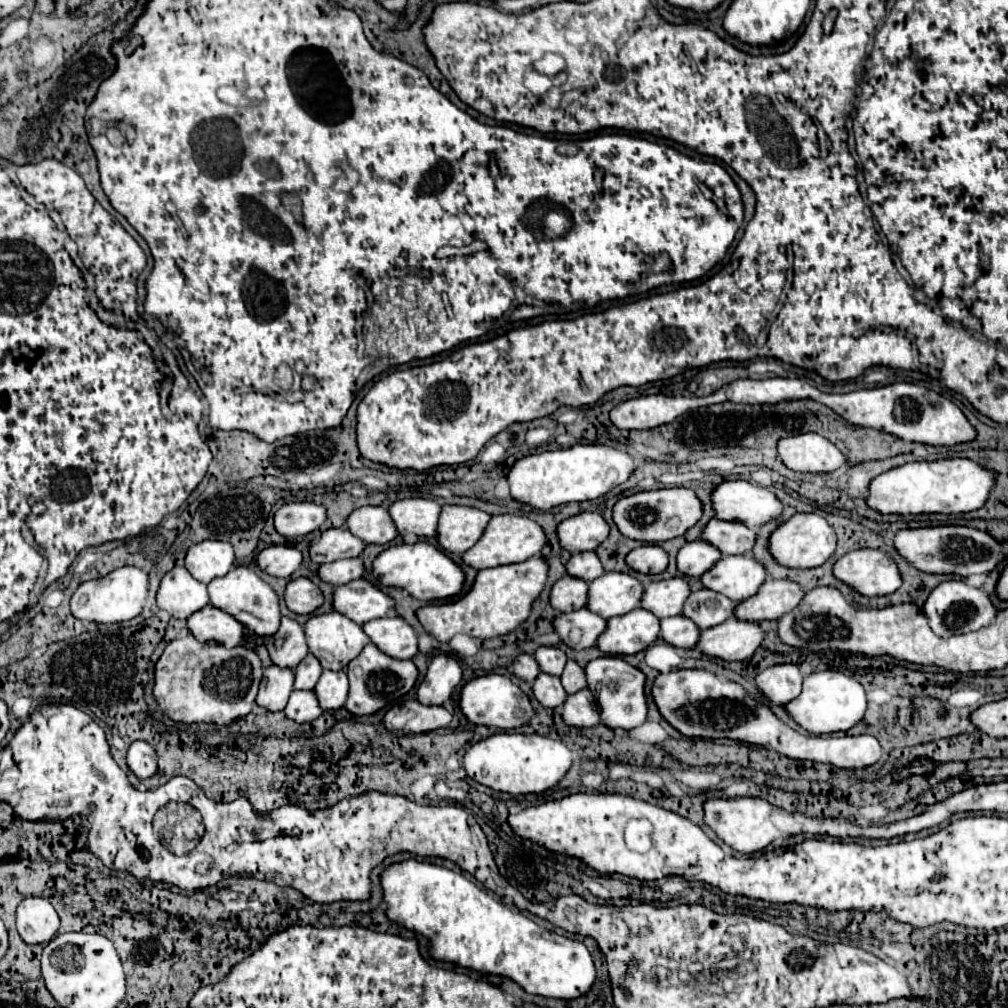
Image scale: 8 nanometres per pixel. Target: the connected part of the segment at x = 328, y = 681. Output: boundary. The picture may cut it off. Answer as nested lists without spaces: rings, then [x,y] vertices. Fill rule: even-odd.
[[[323,671],[313,691],[323,711],[341,709],[347,701],[347,691],[349,691],[349,681],[345,671]]]

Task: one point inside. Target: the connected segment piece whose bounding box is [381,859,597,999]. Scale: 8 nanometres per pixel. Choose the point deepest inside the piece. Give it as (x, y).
(466, 926)

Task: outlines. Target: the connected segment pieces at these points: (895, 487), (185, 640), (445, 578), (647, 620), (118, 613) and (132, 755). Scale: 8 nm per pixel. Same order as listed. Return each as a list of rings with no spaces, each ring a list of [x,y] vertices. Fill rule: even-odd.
[[[941,459],[941,461],[921,461],[921,463],[905,463],[895,467],[883,475],[877,475],[869,483],[867,505],[883,515],[917,515],[917,513],[967,513],[979,509],[991,491],[991,483],[995,483],[995,475],[971,459]]]
[[[183,629],[155,663],[155,701],[171,721],[231,725],[251,713],[263,665],[257,653],[245,645],[227,649],[217,643],[201,643]]]
[[[417,541],[413,545],[399,543],[391,545],[383,553],[377,555],[373,561],[373,575],[379,579],[385,587],[399,587],[409,591],[411,597],[419,601],[435,601],[435,599],[447,599],[461,591],[465,575],[459,565],[455,565],[441,549],[427,541]]]
[[[645,609],[607,619],[605,631],[597,637],[597,647],[607,655],[633,655],[645,651],[659,639],[659,619]]]
[[[119,567],[105,577],[81,583],[71,597],[71,613],[81,621],[95,623],[129,621],[141,613],[145,597],[147,597],[147,573],[143,573],[137,567]]]
[[[135,741],[127,751],[127,765],[139,777],[147,779],[157,773],[157,753],[145,741]]]

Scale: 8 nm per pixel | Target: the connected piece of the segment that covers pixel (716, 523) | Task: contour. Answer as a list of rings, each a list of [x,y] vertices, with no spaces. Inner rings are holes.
[[[711,519],[701,531],[701,539],[719,549],[723,555],[749,553],[755,543],[755,535],[757,533],[745,527],[743,523],[731,523],[719,519]]]

